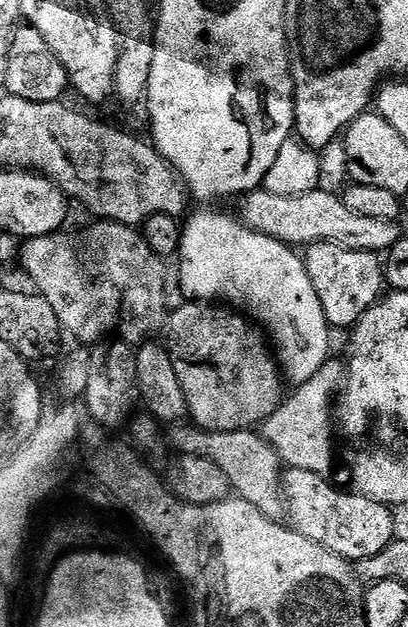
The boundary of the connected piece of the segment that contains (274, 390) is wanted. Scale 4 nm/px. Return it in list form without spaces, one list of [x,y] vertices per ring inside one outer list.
[[[186,301],[167,314],[165,335],[164,346],[180,377],[193,426],[205,432],[249,431],[265,423],[282,404],[284,376],[263,332],[249,318],[222,305]]]

